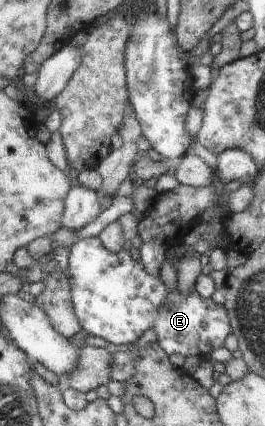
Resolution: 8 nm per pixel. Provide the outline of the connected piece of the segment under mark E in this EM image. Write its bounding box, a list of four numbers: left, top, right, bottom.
[67,237,230,357]

